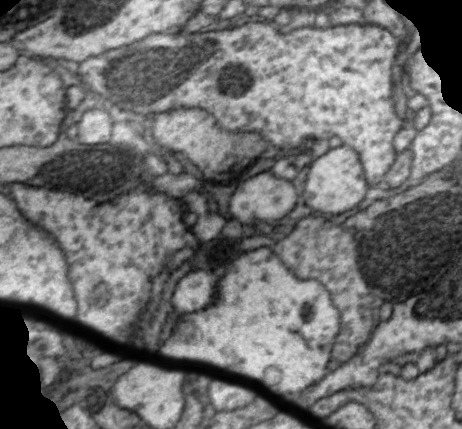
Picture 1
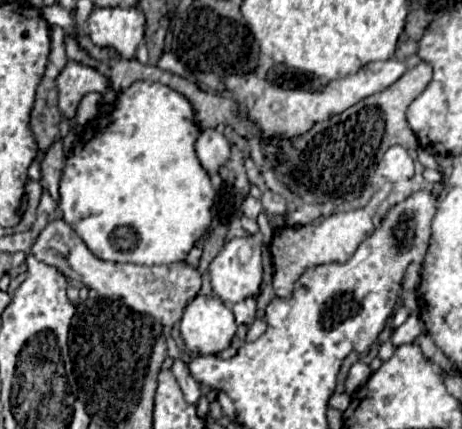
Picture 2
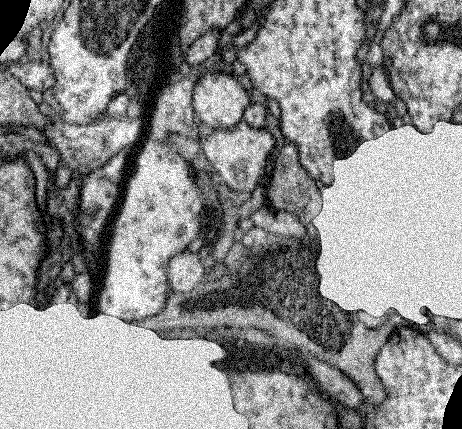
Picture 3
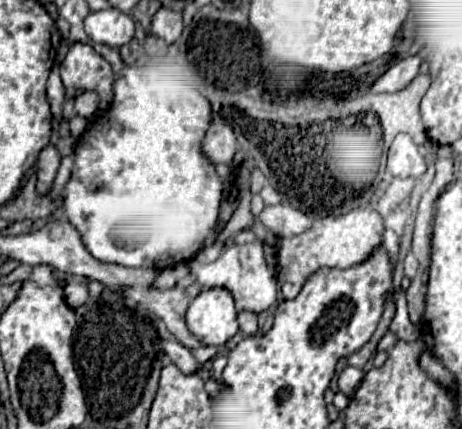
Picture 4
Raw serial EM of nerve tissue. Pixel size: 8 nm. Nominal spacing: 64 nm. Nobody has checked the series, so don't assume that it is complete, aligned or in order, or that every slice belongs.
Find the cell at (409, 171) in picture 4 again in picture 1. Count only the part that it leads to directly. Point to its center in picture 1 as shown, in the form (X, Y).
(96, 127)

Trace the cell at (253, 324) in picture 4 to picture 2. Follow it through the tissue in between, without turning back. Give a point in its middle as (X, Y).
(243, 312)

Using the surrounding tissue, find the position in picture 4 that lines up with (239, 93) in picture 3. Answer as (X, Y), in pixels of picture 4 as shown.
(226, 333)

